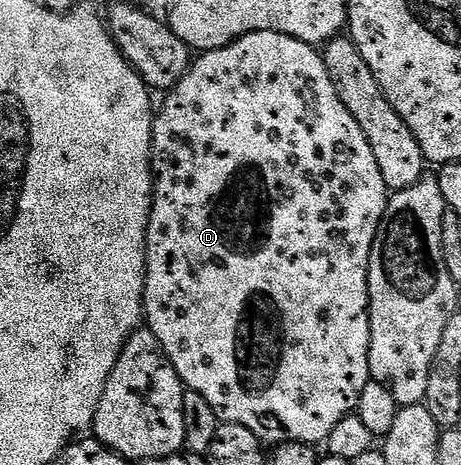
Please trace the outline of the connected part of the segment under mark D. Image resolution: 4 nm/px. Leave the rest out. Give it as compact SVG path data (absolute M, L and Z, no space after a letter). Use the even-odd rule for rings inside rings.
M251 32L231 44L218 50L207 50L198 53L192 59L188 72L181 77L179 84L164 95L165 103L160 103L153 119L153 207L147 228L145 241L145 322L147 329L159 340L167 360L181 377L186 391L193 391L203 396L211 404L212 411L220 423L243 424L263 444L276 448L283 442L307 442L310 444L324 443L331 436L331 428L339 424L349 414L356 411L359 396L363 396L363 388L370 382L369 376L369 345L371 344L371 324L369 323L369 261L371 248L375 244L375 236L381 227L385 209L391 197L387 184L383 184L383 172L379 172L379 163L375 161L375 152L371 152L371 144L367 144L367 136L363 136L363 128L355 121L355 116L347 112L343 100L335 92L335 84L331 84L331 76L327 72L322 51L303 40L295 40L279 32Z

